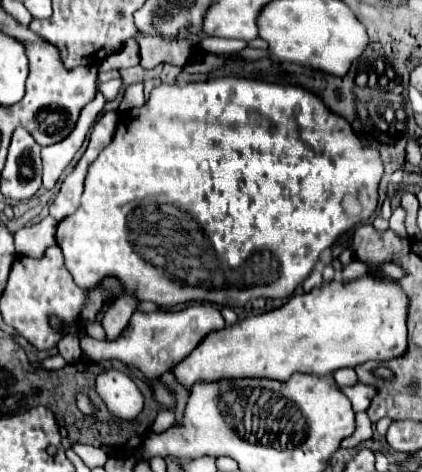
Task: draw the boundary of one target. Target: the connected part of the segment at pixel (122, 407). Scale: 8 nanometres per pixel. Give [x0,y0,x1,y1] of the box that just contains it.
[97,369,143,419]

